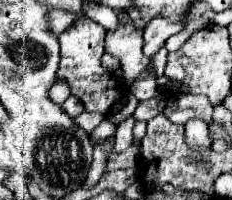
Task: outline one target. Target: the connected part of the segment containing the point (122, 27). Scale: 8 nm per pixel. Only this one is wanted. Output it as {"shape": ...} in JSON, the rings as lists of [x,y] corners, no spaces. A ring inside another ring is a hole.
{"shape":[[[127,19],[127,23],[119,23],[115,31],[107,33],[105,51],[121,59],[125,79],[137,79],[141,71],[149,65],[149,57],[141,53],[141,43],[143,33],[135,29],[131,19]]]}

